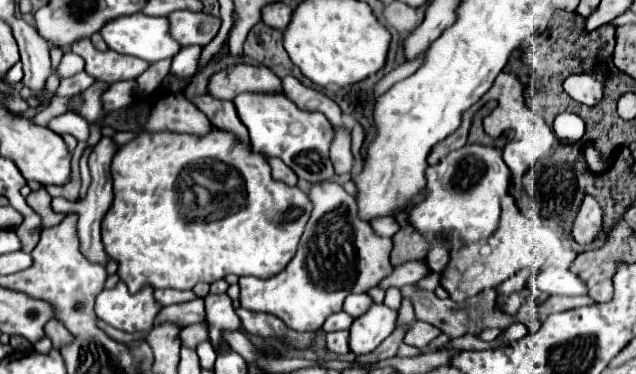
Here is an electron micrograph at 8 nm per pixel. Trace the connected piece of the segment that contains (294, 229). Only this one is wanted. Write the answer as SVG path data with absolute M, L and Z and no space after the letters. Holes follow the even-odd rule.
M93 82L85 92L71 98L53 96L51 104L33 116L33 122L47 126L53 118L75 112L83 116L89 124L111 126L117 132L135 132L137 136L117 150L111 162L111 180L113 180L113 204L103 218L103 246L119 264L119 278L133 292L139 292L143 286L153 288L175 288L191 290L197 282L215 282L229 274L235 276L259 276L269 278L279 274L295 256L303 228L311 216L311 202L305 192L297 186L287 186L279 180L273 180L271 166L265 154L253 152L247 144L239 142L233 132L219 130L211 126L205 136L185 134L185 132L145 132L143 124L147 122L151 108L165 96L165 90L159 88L145 98L149 104L147 110L131 112L131 106L119 110L119 114L107 114L103 110L101 96L107 92L105 82ZM75 98L81 98L79 104L71 104Z

